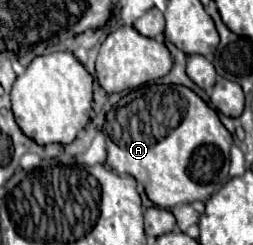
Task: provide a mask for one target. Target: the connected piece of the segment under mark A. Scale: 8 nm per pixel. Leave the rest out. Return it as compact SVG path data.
M148 83L130 91L108 111L104 135L108 145L108 165L118 175L134 177L148 199L162 209L170 209L178 203L206 203L228 179L232 135L220 123L218 113L188 87Z

